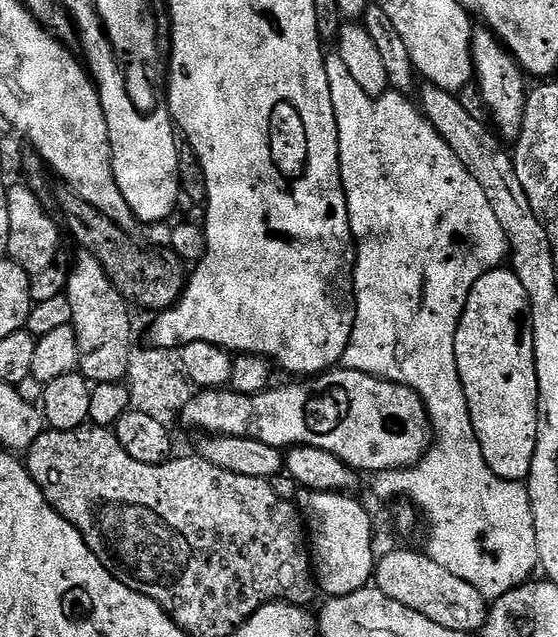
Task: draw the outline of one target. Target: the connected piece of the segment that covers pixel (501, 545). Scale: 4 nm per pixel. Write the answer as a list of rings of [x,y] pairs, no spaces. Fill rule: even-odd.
[[[330,55],[330,56],[327,56],[327,59],[326,59],[326,70],[327,70],[327,71],[328,71],[328,87],[329,87],[329,88],[330,88],[330,90],[331,90],[331,91],[332,91],[332,107],[333,107],[333,108],[334,108],[334,114],[335,114],[335,115],[336,115],[336,127],[337,127],[337,128],[338,128],[338,146],[339,146],[339,147],[340,147],[340,175],[341,175],[341,176],[342,176],[342,190],[344,190],[344,191],[345,191],[345,193],[346,193],[346,202],[347,202],[347,203],[348,203],[348,215],[349,215],[349,216],[350,216],[350,231],[351,231],[351,234],[352,234],[352,237],[353,237],[353,240],[354,240],[354,241],[355,241],[355,242],[356,242],[356,252],[355,252],[355,254],[354,254],[354,302],[355,302],[355,303],[356,303],[356,304],[358,304],[358,306],[357,306],[357,307],[356,307],[356,319],[355,319],[355,320],[354,320],[354,326],[353,326],[353,327],[352,327],[352,335],[351,335],[351,336],[350,336],[350,342],[349,342],[349,343],[348,343],[348,347],[347,347],[347,348],[346,348],[346,350],[345,350],[345,351],[344,351],[344,355],[343,355],[343,356],[342,356],[342,360],[341,360],[341,364],[342,364],[342,365],[343,365],[343,366],[345,366],[345,368],[347,368],[347,369],[361,369],[361,370],[362,370],[362,372],[364,372],[364,373],[373,373],[373,374],[374,374],[374,375],[375,375],[375,376],[377,376],[377,377],[385,377],[385,378],[386,378],[386,379],[387,379],[387,380],[391,380],[391,381],[397,381],[397,382],[399,382],[399,383],[401,383],[401,384],[404,384],[404,385],[407,385],[407,386],[409,386],[409,388],[410,388],[410,389],[415,389],[415,390],[416,390],[416,392],[417,392],[417,393],[418,393],[418,394],[420,394],[420,395],[421,395],[421,396],[422,396],[422,401],[423,401],[423,402],[424,402],[424,403],[425,403],[425,404],[426,404],[426,410],[427,410],[427,411],[428,411],[428,415],[429,415],[429,416],[430,416],[430,428],[431,428],[431,430],[432,430],[432,440],[431,440],[431,443],[430,443],[430,448],[429,448],[429,449],[427,449],[427,450],[426,450],[426,452],[425,452],[425,453],[423,453],[423,454],[422,454],[422,456],[421,456],[421,458],[420,458],[420,460],[419,460],[419,461],[418,461],[418,462],[417,462],[417,464],[415,464],[415,465],[414,465],[414,466],[413,466],[413,467],[403,467],[403,468],[401,468],[401,469],[392,469],[392,470],[389,470],[389,471],[387,471],[387,472],[385,472],[385,473],[379,473],[379,474],[377,474],[377,477],[376,477],[376,480],[375,480],[375,481],[378,481],[378,482],[376,482],[376,483],[375,483],[375,485],[374,485],[374,489],[375,489],[375,491],[376,491],[376,492],[378,492],[378,493],[379,493],[379,495],[380,495],[380,496],[382,496],[382,497],[394,497],[394,496],[396,496],[396,495],[397,495],[397,493],[407,493],[407,495],[408,495],[408,496],[410,496],[410,497],[411,497],[411,498],[410,498],[410,497],[407,497],[407,498],[409,498],[409,500],[410,500],[410,501],[411,501],[411,502],[413,502],[413,504],[414,504],[414,505],[415,505],[415,506],[418,506],[418,507],[420,507],[420,509],[421,509],[421,505],[422,505],[422,509],[423,509],[423,510],[422,510],[422,509],[421,509],[421,512],[422,512],[422,513],[423,513],[423,514],[424,514],[424,517],[425,517],[425,513],[424,513],[424,512],[426,512],[426,517],[427,517],[427,519],[428,519],[428,523],[429,523],[429,525],[430,525],[430,533],[429,533],[429,535],[428,535],[428,541],[427,541],[427,543],[426,543],[426,546],[424,546],[424,549],[425,549],[425,552],[426,552],[426,554],[427,554],[427,556],[428,556],[428,557],[430,557],[430,558],[432,558],[432,559],[433,559],[433,561],[434,561],[434,562],[436,562],[436,563],[439,563],[439,564],[440,564],[440,565],[441,565],[441,566],[442,566],[442,567],[444,567],[444,568],[445,568],[445,569],[446,569],[446,570],[448,570],[448,571],[452,571],[452,573],[453,573],[453,574],[454,574],[454,575],[456,575],[456,576],[457,576],[457,577],[460,577],[460,578],[462,578],[462,579],[464,579],[464,580],[465,580],[465,581],[468,581],[468,582],[470,582],[470,583],[472,583],[472,585],[473,585],[473,586],[475,586],[475,587],[477,587],[477,589],[478,589],[478,590],[479,590],[479,591],[480,591],[480,593],[481,593],[481,595],[482,595],[482,597],[484,597],[484,598],[485,598],[485,599],[487,599],[487,600],[488,600],[488,601],[492,601],[492,600],[495,600],[495,599],[497,599],[497,598],[500,598],[500,597],[502,597],[502,596],[503,596],[503,595],[504,595],[504,594],[506,594],[506,593],[507,593],[507,591],[508,591],[508,590],[512,590],[512,589],[514,589],[514,588],[517,588],[517,587],[519,587],[519,586],[520,586],[520,585],[522,585],[522,584],[525,584],[525,583],[526,583],[526,581],[528,581],[528,580],[529,580],[529,579],[530,579],[530,578],[531,578],[531,577],[532,577],[532,576],[533,576],[533,573],[532,573],[532,571],[533,571],[533,569],[536,569],[536,568],[537,568],[537,567],[538,567],[538,566],[539,566],[539,563],[540,563],[540,562],[539,562],[539,559],[538,559],[538,548],[537,548],[537,547],[536,547],[536,531],[535,531],[535,517],[534,517],[534,516],[533,516],[533,515],[532,515],[532,505],[531,505],[531,497],[530,497],[530,493],[529,493],[529,488],[528,488],[528,487],[527,487],[527,486],[526,486],[526,485],[525,485],[525,484],[524,484],[524,483],[523,483],[523,482],[518,482],[518,481],[508,481],[508,480],[504,480],[504,479],[503,479],[503,478],[502,478],[502,477],[498,477],[498,476],[496,476],[496,475],[495,475],[495,473],[494,473],[494,472],[493,472],[493,471],[492,471],[492,469],[491,469],[491,468],[490,468],[490,467],[488,467],[488,463],[487,463],[487,461],[486,461],[486,460],[485,460],[485,459],[484,459],[484,455],[483,455],[483,452],[482,452],[482,450],[481,450],[481,449],[480,449],[480,443],[479,443],[479,440],[478,440],[478,439],[476,439],[476,431],[475,431],[475,430],[474,430],[474,428],[473,428],[473,427],[472,427],[472,415],[471,415],[471,414],[470,414],[470,412],[469,412],[469,411],[468,411],[468,399],[467,399],[467,398],[466,398],[466,396],[465,396],[465,395],[464,395],[464,387],[463,387],[463,386],[462,386],[462,384],[461,384],[461,383],[460,383],[460,375],[459,375],[459,374],[458,374],[458,368],[457,368],[457,367],[456,367],[456,347],[455,347],[455,346],[454,346],[454,336],[455,336],[455,335],[456,335],[456,331],[457,331],[457,330],[458,330],[458,324],[459,324],[459,323],[460,323],[460,319],[461,319],[461,318],[462,318],[462,312],[463,312],[463,311],[464,311],[464,307],[465,307],[465,306],[466,306],[466,300],[467,300],[467,299],[468,299],[468,295],[469,295],[469,294],[470,294],[470,288],[472,288],[472,287],[473,287],[473,286],[474,286],[474,285],[475,285],[475,284],[476,284],[476,283],[477,283],[477,282],[478,282],[478,281],[479,281],[479,279],[481,279],[481,278],[482,278],[482,274],[483,274],[483,273],[486,273],[486,272],[487,272],[487,271],[489,271],[489,270],[490,270],[490,269],[496,269],[496,268],[499,268],[499,266],[501,266],[501,265],[502,265],[502,264],[503,264],[503,262],[505,262],[505,261],[506,261],[506,260],[507,260],[507,257],[508,257],[508,246],[507,246],[507,243],[506,243],[506,236],[505,236],[505,235],[504,235],[504,227],[500,227],[500,219],[496,219],[496,211],[492,211],[492,203],[488,203],[488,195],[484,195],[484,187],[480,187],[480,183],[479,183],[479,182],[478,182],[478,180],[477,180],[477,179],[475,179],[475,178],[474,178],[474,175],[473,175],[473,174],[472,174],[472,173],[469,173],[469,172],[468,172],[468,171],[467,171],[467,169],[466,169],[466,167],[465,167],[465,165],[464,165],[464,163],[463,163],[463,162],[462,162],[462,160],[461,160],[461,159],[460,159],[460,158],[459,158],[459,157],[458,157],[458,156],[456,156],[456,155],[455,155],[455,153],[454,153],[454,152],[453,152],[453,151],[452,151],[452,147],[451,147],[451,146],[450,146],[450,145],[449,145],[449,143],[448,143],[448,142],[447,142],[447,141],[446,141],[446,140],[444,140],[444,139],[443,139],[443,138],[442,138],[442,136],[440,136],[440,134],[439,134],[439,133],[437,133],[437,132],[436,132],[436,130],[435,130],[435,129],[434,129],[434,124],[433,124],[433,123],[431,123],[431,121],[429,121],[429,120],[428,120],[428,118],[427,118],[427,117],[426,117],[426,114],[425,114],[425,113],[423,113],[423,112],[422,112],[422,110],[421,110],[421,108],[419,108],[419,106],[418,106],[418,105],[417,105],[417,104],[415,104],[415,102],[414,102],[414,105],[413,105],[413,103],[412,103],[412,102],[410,102],[410,101],[409,101],[409,100],[410,100],[410,99],[411,99],[411,98],[410,98],[410,97],[409,97],[409,96],[407,96],[407,94],[405,94],[405,93],[399,93],[399,92],[397,92],[397,91],[385,91],[385,92],[383,92],[383,93],[380,93],[380,94],[377,94],[377,95],[371,95],[371,94],[369,94],[369,93],[366,93],[366,92],[365,92],[365,91],[364,91],[364,87],[360,87],[360,83],[356,83],[356,79],[352,79],[352,74],[351,74],[351,72],[349,72],[349,71],[348,71],[348,67],[344,67],[344,59],[340,59],[340,58],[339,58],[339,57],[338,57],[338,56],[336,56],[336,55]]]

